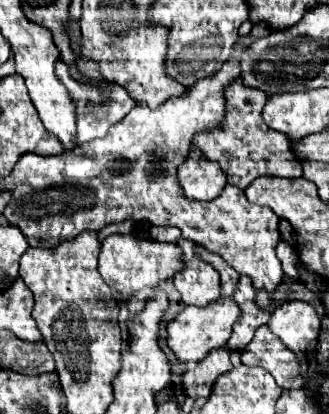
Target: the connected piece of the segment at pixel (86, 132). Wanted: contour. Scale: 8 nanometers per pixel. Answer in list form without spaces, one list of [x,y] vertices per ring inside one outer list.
[[[80,59],[80,71],[86,73],[92,79],[88,85],[82,85],[82,83],[74,81],[68,75],[66,69],[58,69],[58,75],[62,77],[62,81],[68,87],[70,95],[72,95],[72,101],[76,105],[76,111],[78,111],[78,135],[76,135],[76,141],[78,141],[78,145],[84,145],[86,141],[92,141],[96,137],[104,137],[108,133],[110,125],[124,119],[124,115],[128,115],[128,111],[132,111],[132,107],[136,107],[136,101],[132,101],[128,91],[124,91],[122,87],[116,87],[114,83],[104,83],[104,79],[100,79],[100,75],[96,75],[96,63],[84,63]]]

